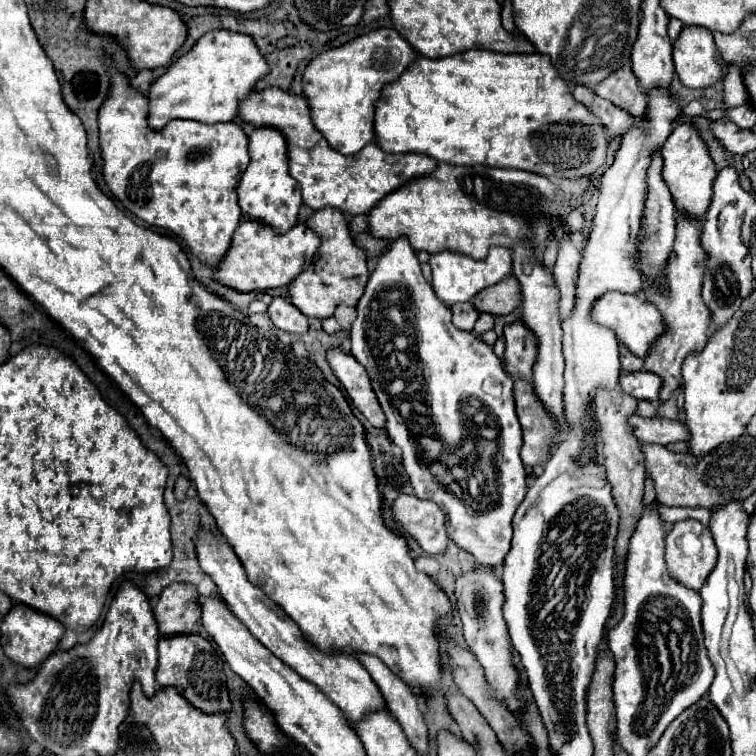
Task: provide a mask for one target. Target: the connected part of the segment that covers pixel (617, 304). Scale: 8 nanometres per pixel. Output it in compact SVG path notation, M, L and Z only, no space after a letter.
M608 291L602 297L598 297L590 309L590 319L596 325L608 327L616 333L618 343L626 345L634 355L638 357L646 357L652 341L664 331L664 323L660 319L658 309L644 301L644 295L628 295L628 293L618 293L618 291Z

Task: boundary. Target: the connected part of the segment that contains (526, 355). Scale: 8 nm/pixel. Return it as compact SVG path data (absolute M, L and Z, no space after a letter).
M518 319L504 327L504 339L506 339L506 363L504 363L506 371L512 377L524 377L530 381L538 351L536 335L526 327L522 319Z

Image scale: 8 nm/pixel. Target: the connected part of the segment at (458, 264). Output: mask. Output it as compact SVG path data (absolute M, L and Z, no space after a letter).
M492 247L492 251L488 253L486 259L482 261L474 261L468 255L460 255L454 251L442 251L430 257L430 265L432 265L432 289L436 293L436 297L448 305L454 303L462 303L462 301L472 301L472 297L486 289L496 285L498 281L502 281L506 275L512 273L512 255L506 247Z

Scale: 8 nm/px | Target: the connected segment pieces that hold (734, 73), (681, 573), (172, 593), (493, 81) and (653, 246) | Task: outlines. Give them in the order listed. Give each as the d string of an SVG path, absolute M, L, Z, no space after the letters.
M728 65L728 73L724 77L724 104L726 109L735 108L748 102L748 94L744 79L738 67Z
M684 519L672 525L666 537L666 563L674 579L680 579L680 583L698 591L704 585L704 579L708 579L712 567L716 565L716 559L718 559L718 551L716 545L712 543L712 533L706 525L702 525L696 519Z
M172 583L162 593L154 607L154 617L158 621L160 635L192 633L194 625L200 621L198 589L190 583Z
M466 51L464 55L452 55L448 59L428 59L420 57L416 65L408 67L404 75L396 81L384 87L382 97L376 105L376 143L382 145L388 153L422 153L434 157L438 163L448 165L486 165L486 167L502 167L502 169L524 169L538 175L544 175L552 181L564 181L564 179L580 179L580 177L596 177L606 165L610 141L606 137L606 129L602 127L600 119L588 111L586 105L576 103L572 97L572 91L568 83L558 75L558 71L552 67L550 57L542 53L496 53L496 51Z
M660 153L652 155L652 163L648 167L648 199L646 199L646 209L642 215L642 241L640 241L640 251L644 253L644 273L648 283L654 283L660 277L660 269L664 269L664 259L668 257L668 251L672 251L674 243L674 225L676 225L676 207L674 199L662 179L662 157Z

